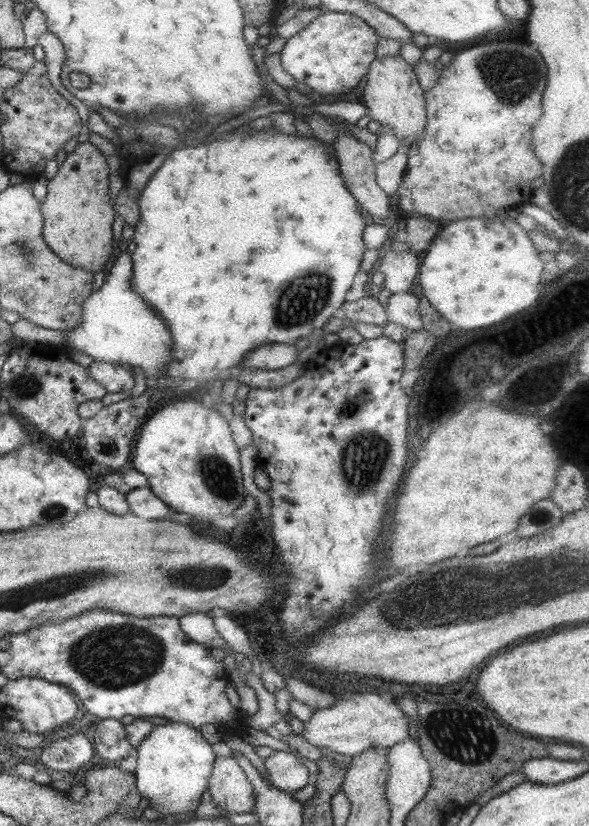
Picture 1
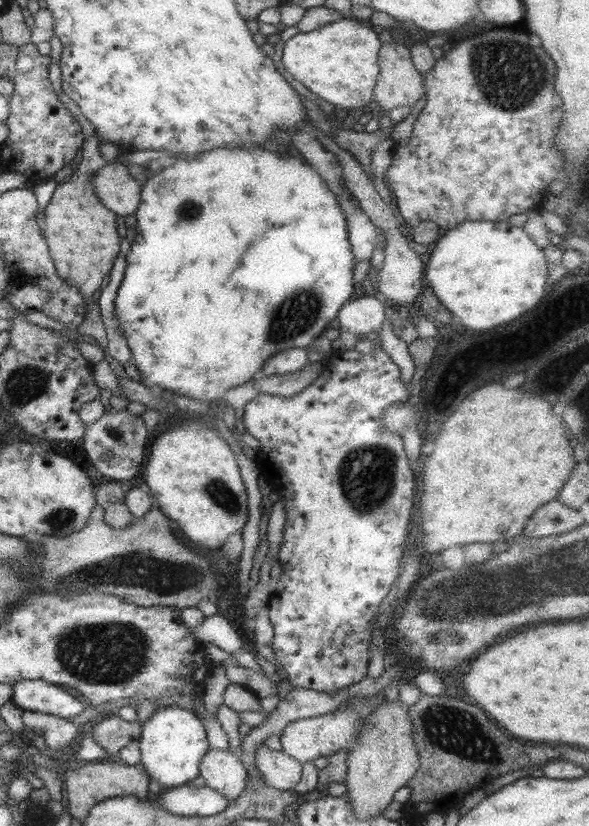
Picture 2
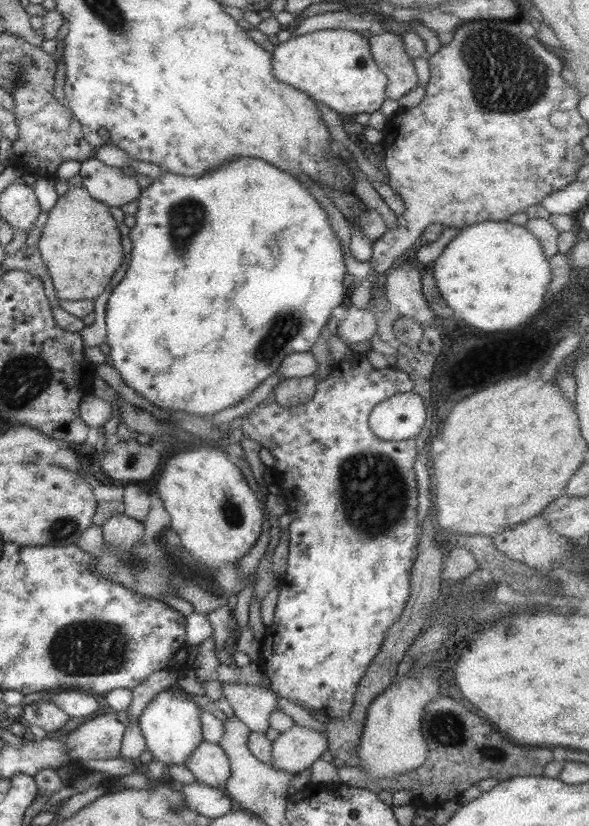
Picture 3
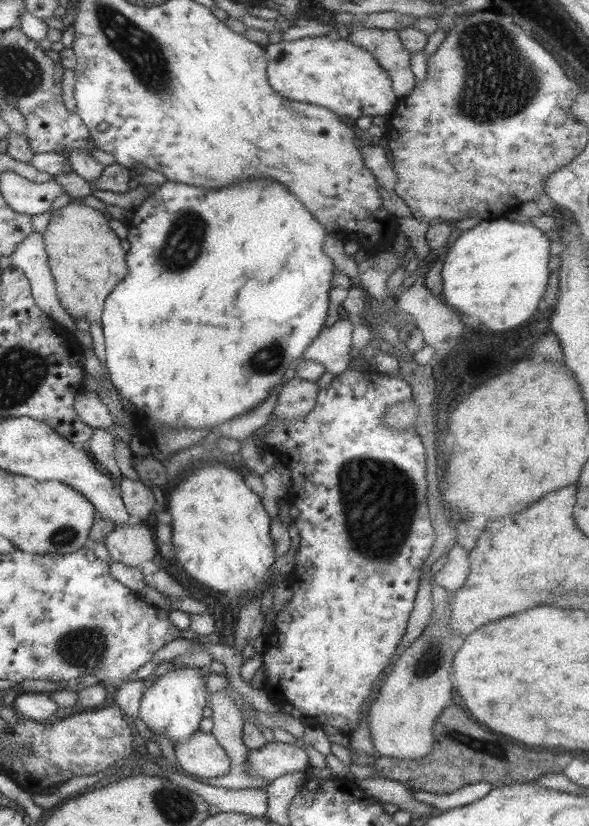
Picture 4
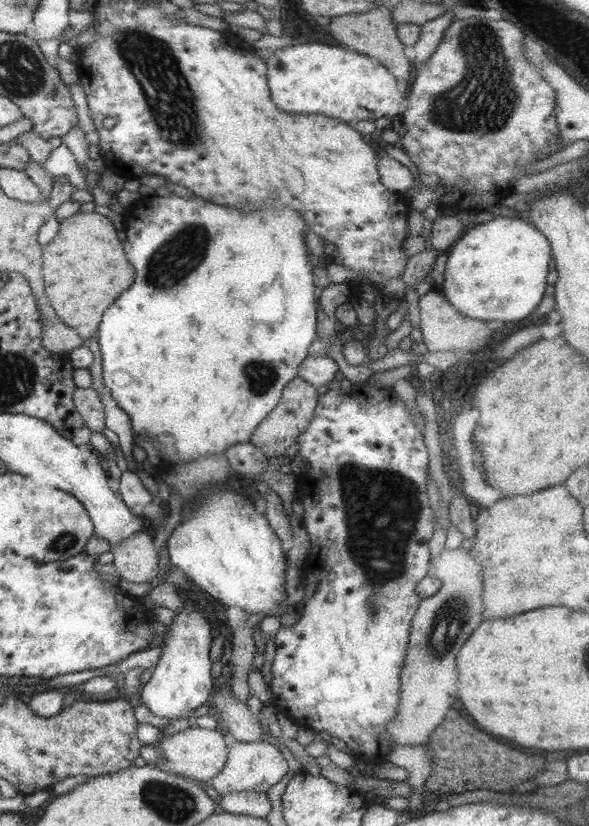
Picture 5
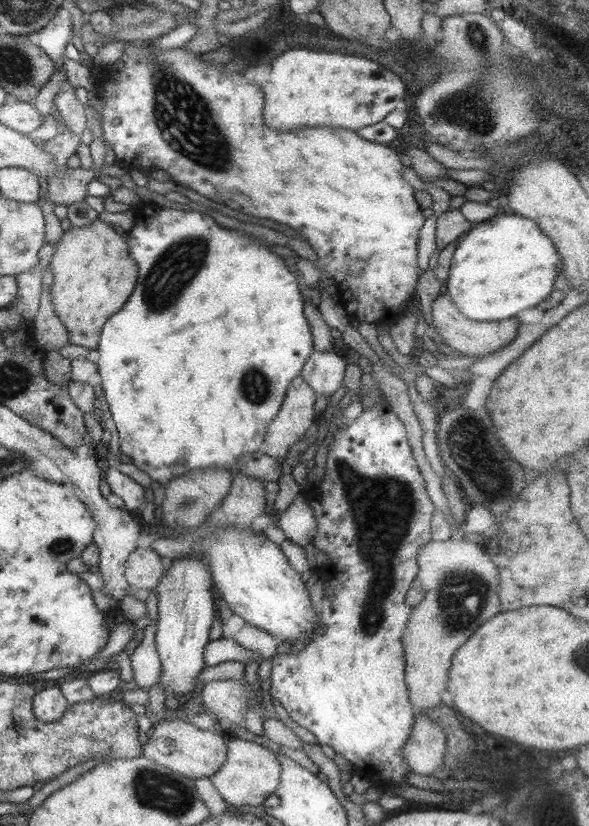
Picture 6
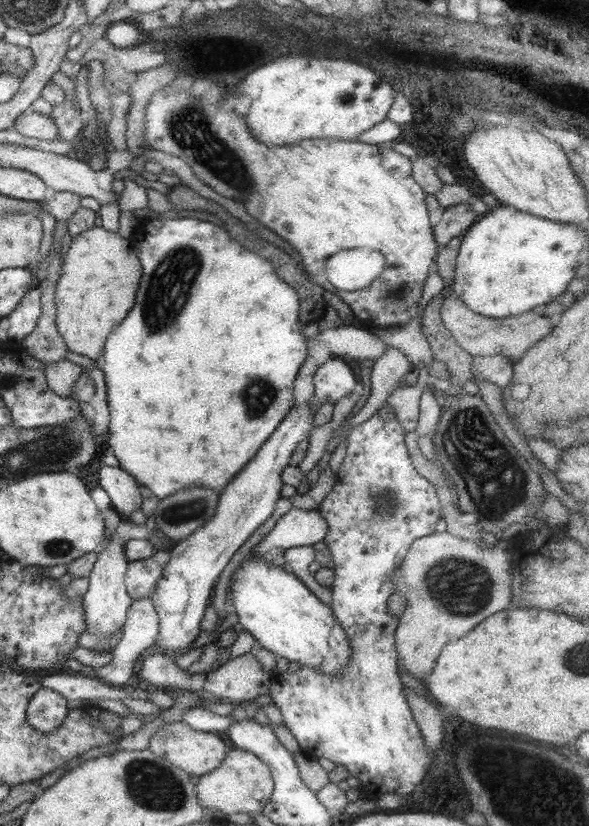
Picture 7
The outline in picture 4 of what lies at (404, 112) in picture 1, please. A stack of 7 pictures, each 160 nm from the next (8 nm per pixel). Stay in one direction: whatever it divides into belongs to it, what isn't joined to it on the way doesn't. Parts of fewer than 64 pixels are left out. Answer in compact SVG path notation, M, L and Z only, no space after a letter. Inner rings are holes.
M353 25L346 40L373 55L389 77L397 98L411 92L417 81L410 69L411 53L403 48L397 30Z

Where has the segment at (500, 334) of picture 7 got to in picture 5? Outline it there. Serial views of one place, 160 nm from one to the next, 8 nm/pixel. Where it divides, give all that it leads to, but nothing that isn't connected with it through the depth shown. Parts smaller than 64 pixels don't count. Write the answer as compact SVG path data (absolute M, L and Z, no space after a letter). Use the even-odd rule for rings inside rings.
M429 290L418 298L418 309L423 344L429 353L457 352L457 350L475 352L475 350L481 350L491 338L491 330L487 328L485 322L477 322L477 320L471 320L467 316L457 314L443 296L435 291Z

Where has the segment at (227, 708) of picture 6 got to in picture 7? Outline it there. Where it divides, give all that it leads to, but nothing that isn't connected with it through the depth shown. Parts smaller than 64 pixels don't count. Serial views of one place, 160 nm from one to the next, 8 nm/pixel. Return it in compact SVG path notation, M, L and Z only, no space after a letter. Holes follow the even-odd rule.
M246 653L234 659L229 658L226 663L209 672L203 683L203 689L221 699L223 703L241 703L242 701L256 699L261 695L267 695L269 693L271 675L263 672L255 657Z

